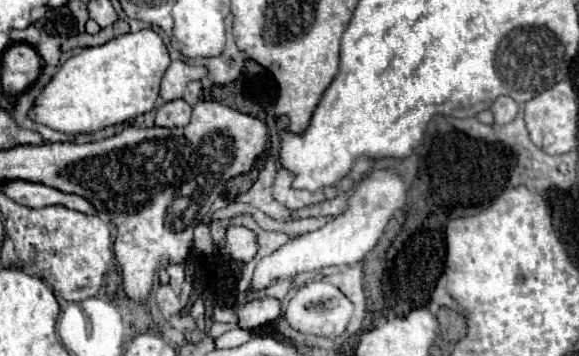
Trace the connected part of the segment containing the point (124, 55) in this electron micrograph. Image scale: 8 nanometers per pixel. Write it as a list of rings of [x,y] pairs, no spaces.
[[[152,29],[126,33],[110,43],[86,47],[60,65],[58,73],[38,93],[30,119],[66,135],[94,133],[136,119],[154,109],[160,79],[170,65],[168,49]]]

